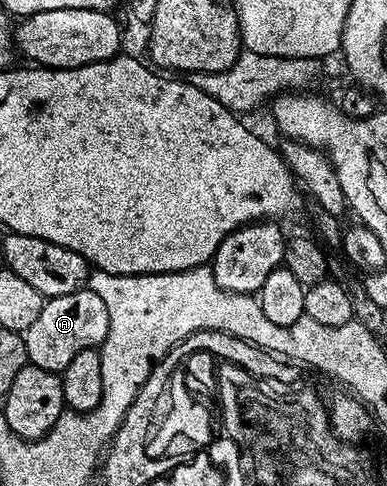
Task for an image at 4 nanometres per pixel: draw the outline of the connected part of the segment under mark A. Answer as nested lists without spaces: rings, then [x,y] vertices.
[[[93,288],[69,292],[69,296],[46,299],[37,321],[29,324],[23,334],[28,363],[37,368],[61,372],[73,360],[73,356],[77,356],[77,352],[102,347],[109,332],[110,317],[111,313],[105,312],[105,300],[101,300]]]

